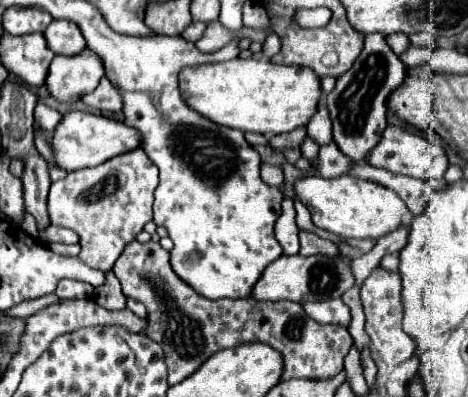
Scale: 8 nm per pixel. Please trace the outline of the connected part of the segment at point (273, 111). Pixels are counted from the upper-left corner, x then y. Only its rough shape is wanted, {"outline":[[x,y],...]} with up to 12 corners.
{"outline":[[235,58],[179,74],[209,120],[263,136],[307,126],[311,68]]}

